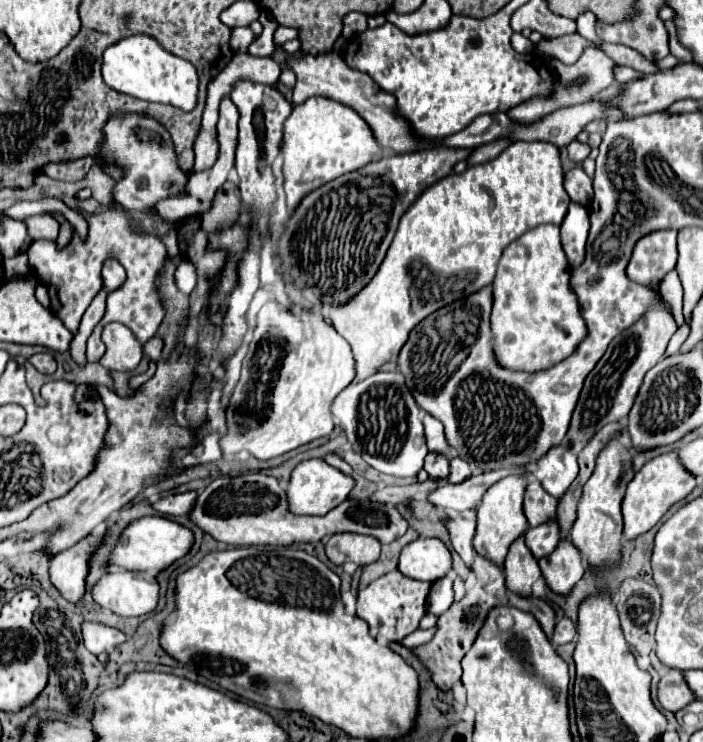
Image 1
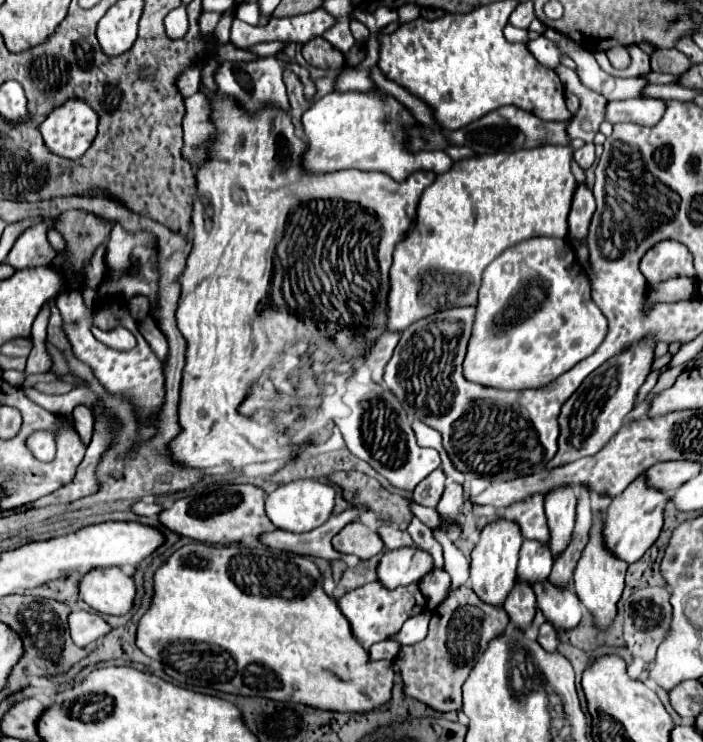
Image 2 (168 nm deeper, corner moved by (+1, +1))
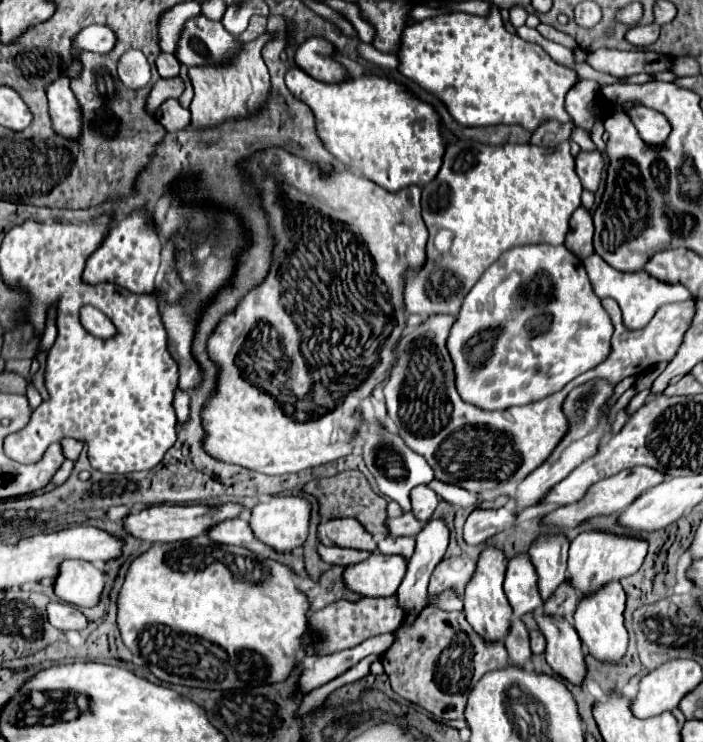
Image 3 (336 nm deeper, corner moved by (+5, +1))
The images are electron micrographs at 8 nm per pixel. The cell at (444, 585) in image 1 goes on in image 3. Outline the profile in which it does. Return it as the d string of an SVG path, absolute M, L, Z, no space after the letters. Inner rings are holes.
M444 559L442 561L442 571L440 571L440 563L438 563L432 577L430 577L428 593L434 595L434 593L440 593L440 591L444 591L448 587L456 587L460 591L468 583L472 571L474 571L474 561L468 561L468 559Z

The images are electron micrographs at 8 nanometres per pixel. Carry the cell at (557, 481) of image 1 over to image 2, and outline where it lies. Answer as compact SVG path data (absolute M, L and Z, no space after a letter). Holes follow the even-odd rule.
M572 487L552 489L544 497L544 509L550 529L548 547L552 549L552 557L556 561L556 553L562 553L564 545L568 545L568 537L572 537L572 525L576 521L574 489Z

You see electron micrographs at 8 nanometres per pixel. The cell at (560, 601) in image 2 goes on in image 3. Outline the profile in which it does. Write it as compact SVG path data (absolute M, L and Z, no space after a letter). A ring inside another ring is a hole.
M534 615L534 619L546 637L546 661L550 667L564 679L582 683L586 675L584 653L580 635L576 633L572 621L556 615Z

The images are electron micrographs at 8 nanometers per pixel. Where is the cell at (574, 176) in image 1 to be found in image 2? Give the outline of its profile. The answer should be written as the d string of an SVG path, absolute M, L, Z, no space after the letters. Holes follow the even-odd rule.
M578 185L576 193L574 193L574 201L572 201L572 209L570 209L570 217L568 217L568 225L570 225L570 239L584 243L588 237L588 225L592 221L592 213L596 209L594 203L594 195L586 185Z

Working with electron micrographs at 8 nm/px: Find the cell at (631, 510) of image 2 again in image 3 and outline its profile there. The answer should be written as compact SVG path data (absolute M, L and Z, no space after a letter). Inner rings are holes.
M590 529L580 533L570 543L570 557L568 557L568 579L580 593L596 591L598 585L604 585L614 579L624 579L636 573L646 557L648 541L636 535L622 535L622 533L608 533L600 529Z

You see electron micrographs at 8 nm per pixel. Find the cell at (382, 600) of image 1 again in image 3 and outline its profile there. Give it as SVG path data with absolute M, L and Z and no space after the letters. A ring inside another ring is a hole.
M390 595L390 597L360 597L358 601L340 599L332 605L326 605L324 609L312 613L312 617L310 617L312 629L314 629L314 633L320 635L320 641L314 647L306 647L304 653L306 655L328 655L328 653L336 653L336 651L342 651L342 649L356 647L358 643L362 643L368 637L396 631L404 623L404 617L406 617L406 611L398 605L396 595Z

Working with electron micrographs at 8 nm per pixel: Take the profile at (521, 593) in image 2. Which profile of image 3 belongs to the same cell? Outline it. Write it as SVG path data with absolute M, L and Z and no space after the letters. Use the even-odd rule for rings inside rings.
M522 619L512 621L510 631L504 639L504 645L508 649L510 663L520 665L520 667L528 667L532 651L530 651L530 635L528 635L528 629L526 629Z

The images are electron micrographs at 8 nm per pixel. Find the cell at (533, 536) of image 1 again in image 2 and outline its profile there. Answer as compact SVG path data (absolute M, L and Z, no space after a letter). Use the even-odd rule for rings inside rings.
M524 539L520 549L516 579L518 581L524 579L530 581L530 585L534 585L536 581L546 581L550 569L552 569L552 555L548 545Z

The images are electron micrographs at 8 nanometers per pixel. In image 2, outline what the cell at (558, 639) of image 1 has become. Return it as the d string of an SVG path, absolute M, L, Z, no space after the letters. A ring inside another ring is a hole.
M544 623L542 627L540 627L540 633L538 633L538 641L540 641L540 645L542 645L542 649L544 651L554 651L556 647L558 647L558 635L556 635L556 631L554 631L554 627L550 625L550 623Z

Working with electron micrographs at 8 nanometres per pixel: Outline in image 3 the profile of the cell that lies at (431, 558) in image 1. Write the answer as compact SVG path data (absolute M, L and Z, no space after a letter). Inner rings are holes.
M374 551L366 561L346 567L344 581L348 587L366 597L388 597L398 591L408 569L402 555L384 555Z

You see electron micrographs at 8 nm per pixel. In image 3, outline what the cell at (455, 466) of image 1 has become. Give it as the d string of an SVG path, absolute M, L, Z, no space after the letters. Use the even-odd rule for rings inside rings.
M442 517L428 521L424 529L416 535L416 549L408 563L408 573L398 587L398 597L404 601L404 609L418 613L426 607L426 587L438 561L444 557L450 543L450 531Z

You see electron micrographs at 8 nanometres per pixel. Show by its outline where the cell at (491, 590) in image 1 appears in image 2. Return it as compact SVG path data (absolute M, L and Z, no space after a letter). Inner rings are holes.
M460 587L454 591L440 607L434 609L430 619L430 631L424 641L416 645L400 647L394 659L394 669L402 675L404 695L432 707L434 711L448 713L460 711L462 707L462 685L478 661L480 653L488 643L508 627L508 615L500 607L482 603L470 587Z

